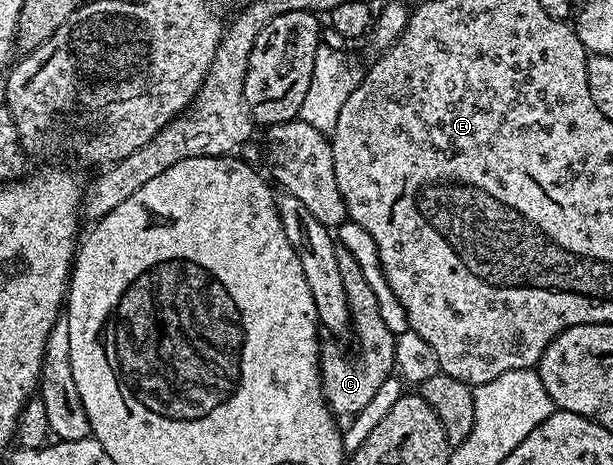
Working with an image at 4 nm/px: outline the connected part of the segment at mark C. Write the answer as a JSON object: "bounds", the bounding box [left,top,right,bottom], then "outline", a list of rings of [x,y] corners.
{"bounds":[319,246,396,418],"outline":[[[341,246],[336,247],[335,253],[337,266],[341,269],[341,282],[345,282],[345,298],[349,298],[351,326],[353,337],[359,343],[359,357],[350,360],[345,353],[339,352],[337,345],[324,343],[319,353],[319,379],[323,381],[323,397],[332,413],[339,418],[352,418],[369,405],[378,387],[396,371],[396,336],[389,326],[385,326],[377,298],[373,290],[369,290],[369,281],[361,271],[361,266],[357,266],[357,258],[353,258],[353,254]]]}

